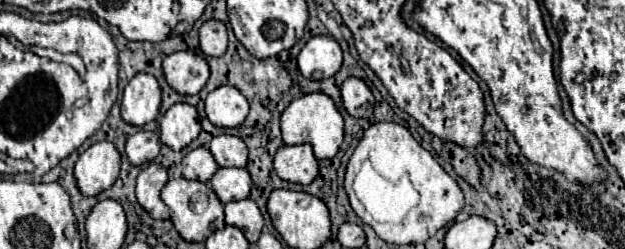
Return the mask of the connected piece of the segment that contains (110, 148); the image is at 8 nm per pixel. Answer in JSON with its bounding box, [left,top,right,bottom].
[75,142,121,194]

